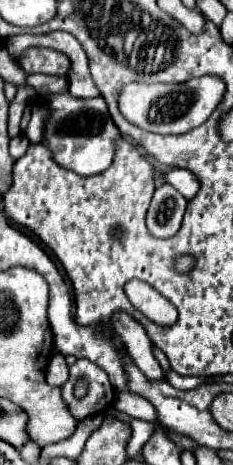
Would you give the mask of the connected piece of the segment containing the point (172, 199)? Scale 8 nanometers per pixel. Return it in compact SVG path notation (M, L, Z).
M164 183L154 191L148 215L146 215L146 225L148 231L154 237L166 239L178 233L182 215L186 209L186 199L182 193L178 193L172 185Z

